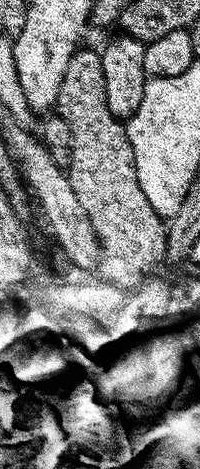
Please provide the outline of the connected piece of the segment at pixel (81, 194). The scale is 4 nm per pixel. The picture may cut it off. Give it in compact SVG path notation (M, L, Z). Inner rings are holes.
M98 49L75 51L69 68L65 68L55 106L69 124L69 132L73 132L73 150L65 173L99 241L98 277L124 292L134 291L156 273L155 265L164 261L167 228L164 218L145 200L141 184L137 184L127 127L109 112L103 55Z

